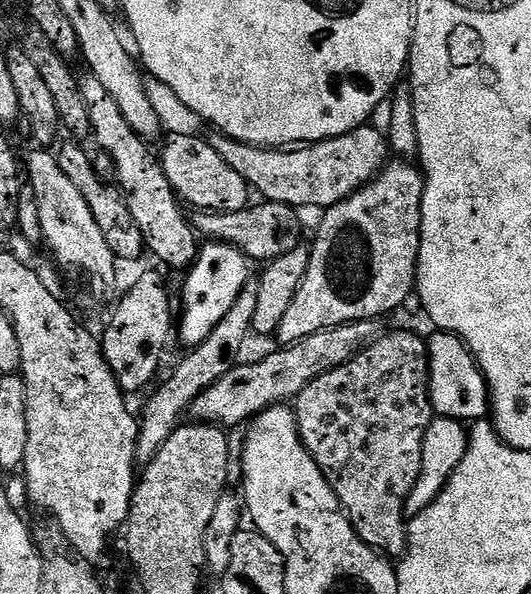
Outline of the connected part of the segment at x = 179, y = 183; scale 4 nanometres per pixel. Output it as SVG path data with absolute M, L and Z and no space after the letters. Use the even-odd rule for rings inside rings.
M195 135L166 136L167 144L161 150L161 162L169 185L188 208L195 211L246 211L253 199L253 192L247 186L245 177L230 165L221 161L221 153L213 149L206 139ZM248 202L248 203L247 203ZM188 203L188 204L187 204Z

